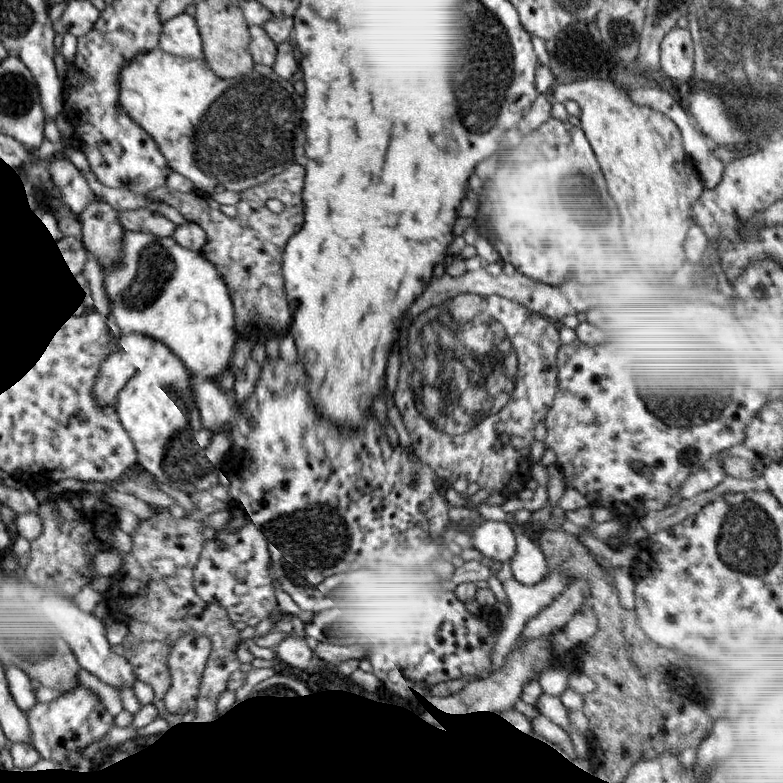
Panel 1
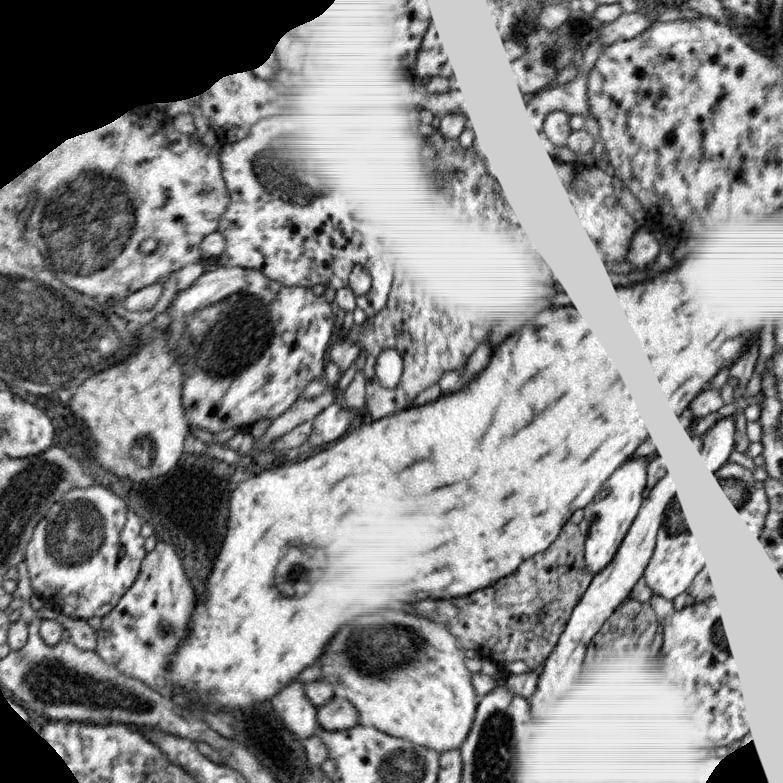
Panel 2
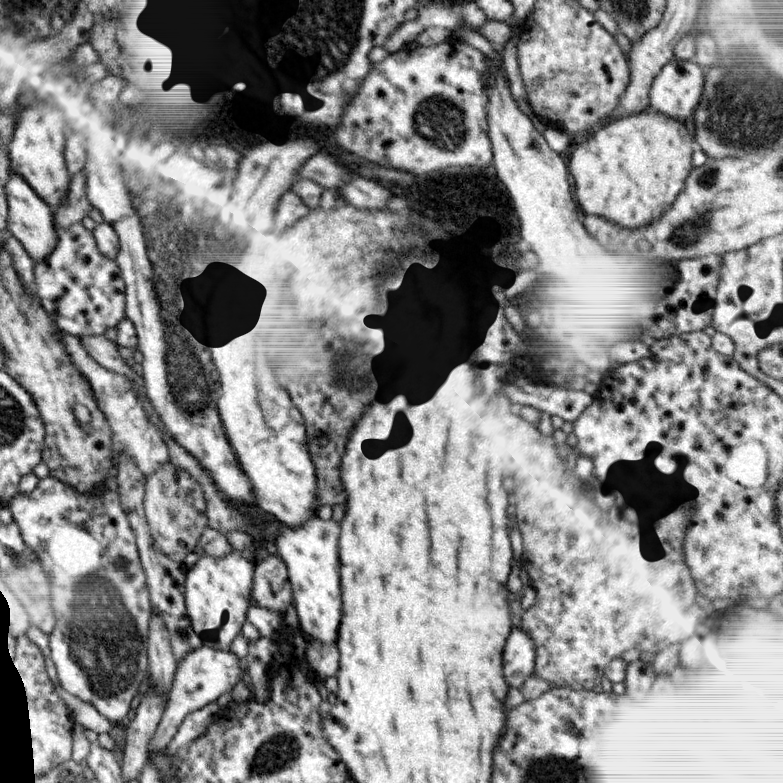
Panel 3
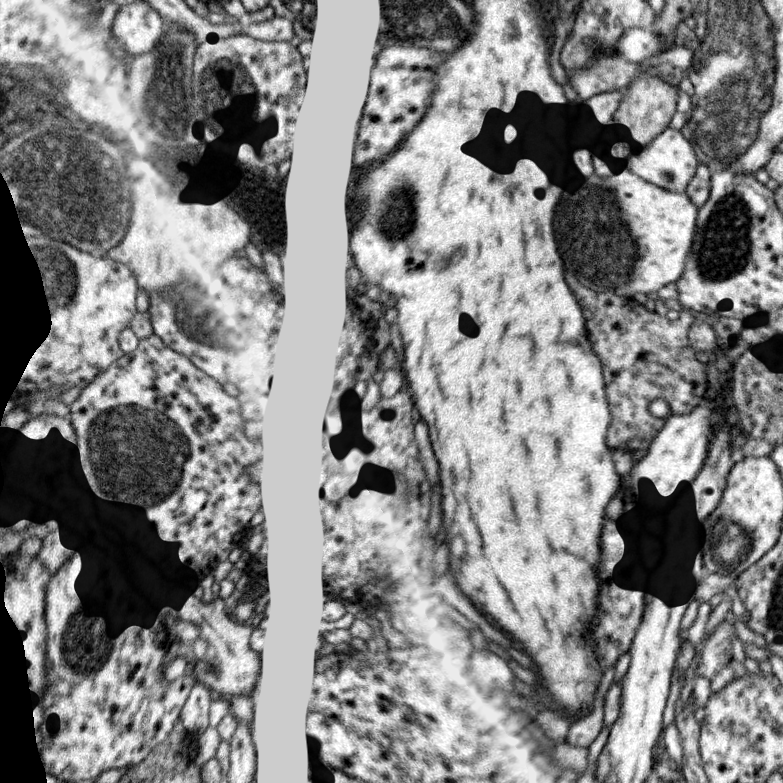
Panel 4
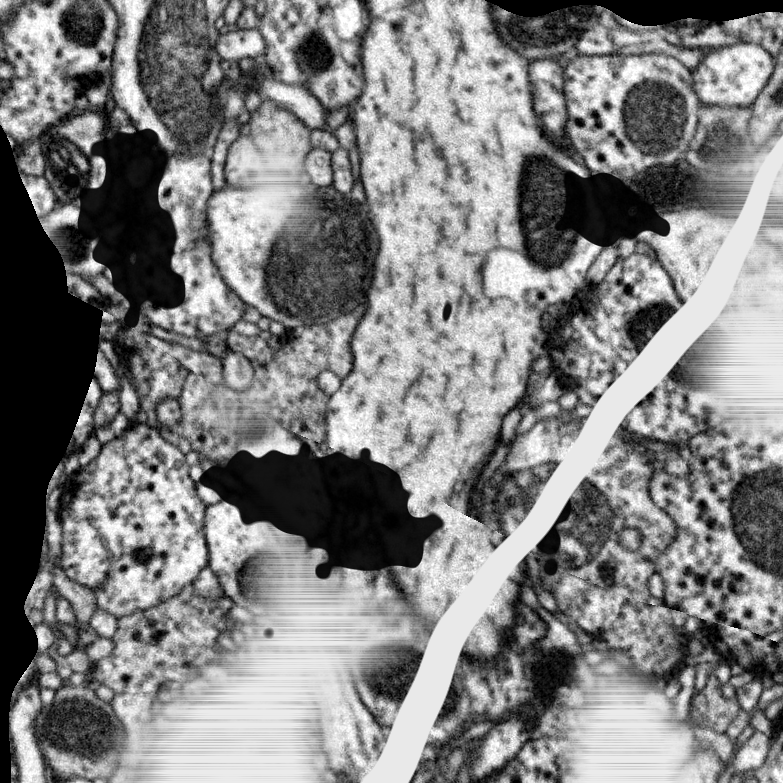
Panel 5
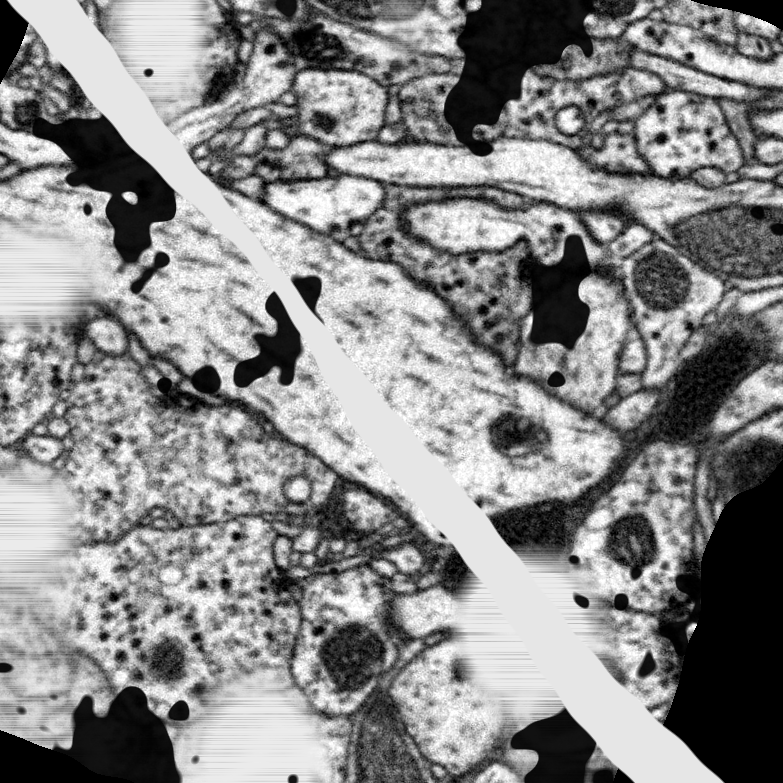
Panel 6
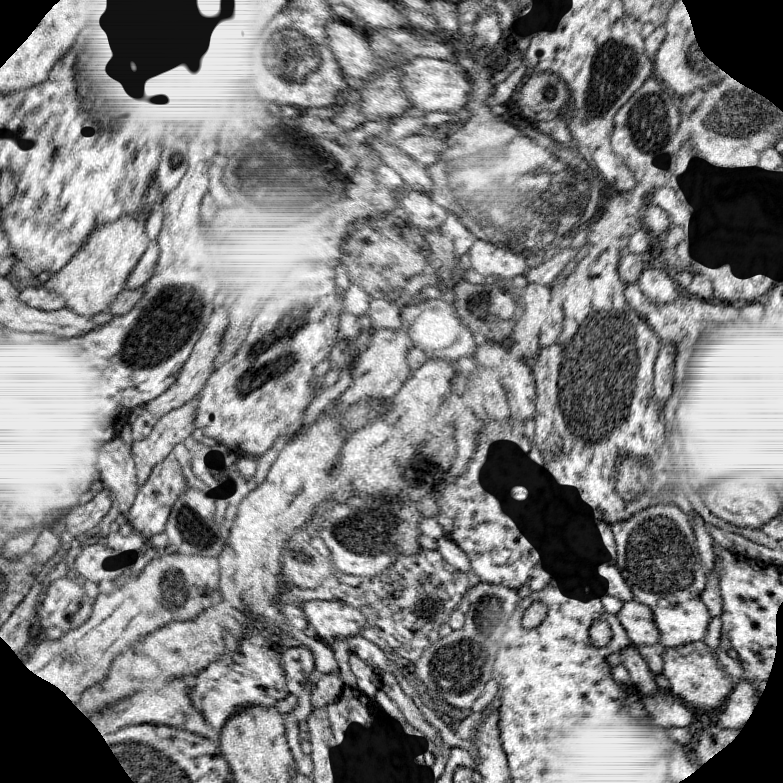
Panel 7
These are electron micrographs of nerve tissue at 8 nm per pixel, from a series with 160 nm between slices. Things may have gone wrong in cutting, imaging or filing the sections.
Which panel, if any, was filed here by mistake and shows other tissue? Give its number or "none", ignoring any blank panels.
7

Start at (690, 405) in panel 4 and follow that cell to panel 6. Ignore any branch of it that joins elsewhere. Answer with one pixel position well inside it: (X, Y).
(493, 292)

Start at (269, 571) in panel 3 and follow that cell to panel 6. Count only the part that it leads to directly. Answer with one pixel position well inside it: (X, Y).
(303, 158)

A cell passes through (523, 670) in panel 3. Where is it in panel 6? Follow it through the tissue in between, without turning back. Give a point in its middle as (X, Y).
(109, 338)

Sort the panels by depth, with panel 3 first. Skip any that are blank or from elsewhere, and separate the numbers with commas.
3, 6, 2, 4, 5, 1

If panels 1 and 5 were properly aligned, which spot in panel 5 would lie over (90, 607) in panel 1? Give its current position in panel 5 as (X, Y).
(153, 707)

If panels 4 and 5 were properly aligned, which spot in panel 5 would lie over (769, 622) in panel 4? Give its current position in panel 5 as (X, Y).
(211, 661)

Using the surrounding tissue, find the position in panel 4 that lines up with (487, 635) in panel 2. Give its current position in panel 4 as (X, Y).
(625, 317)

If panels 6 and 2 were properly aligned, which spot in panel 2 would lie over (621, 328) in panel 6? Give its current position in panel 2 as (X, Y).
(375, 703)

